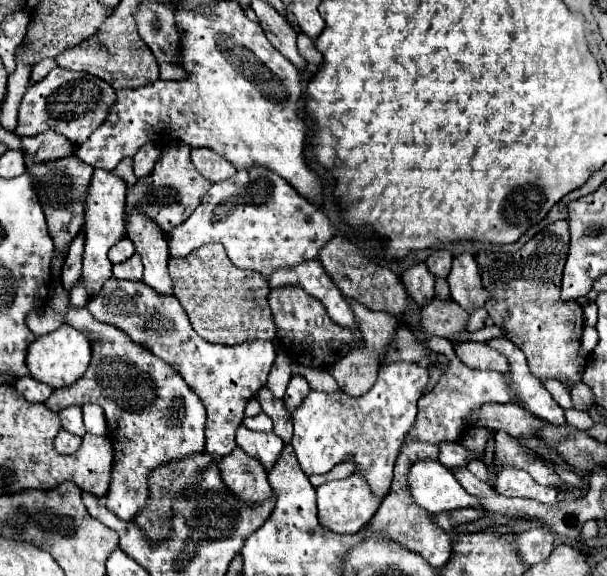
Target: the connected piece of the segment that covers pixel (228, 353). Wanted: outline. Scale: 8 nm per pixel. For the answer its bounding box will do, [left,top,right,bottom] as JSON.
[86,277,276,457]

